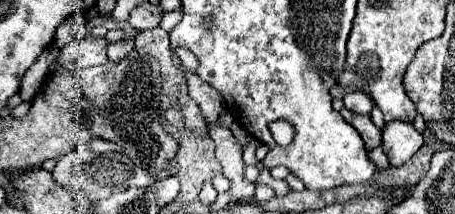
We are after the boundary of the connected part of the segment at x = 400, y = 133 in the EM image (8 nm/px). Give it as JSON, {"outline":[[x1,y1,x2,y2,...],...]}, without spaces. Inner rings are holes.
{"outline":[[390,121,382,133,382,149,392,167,406,163,424,143,424,137,414,129,412,123]]}

